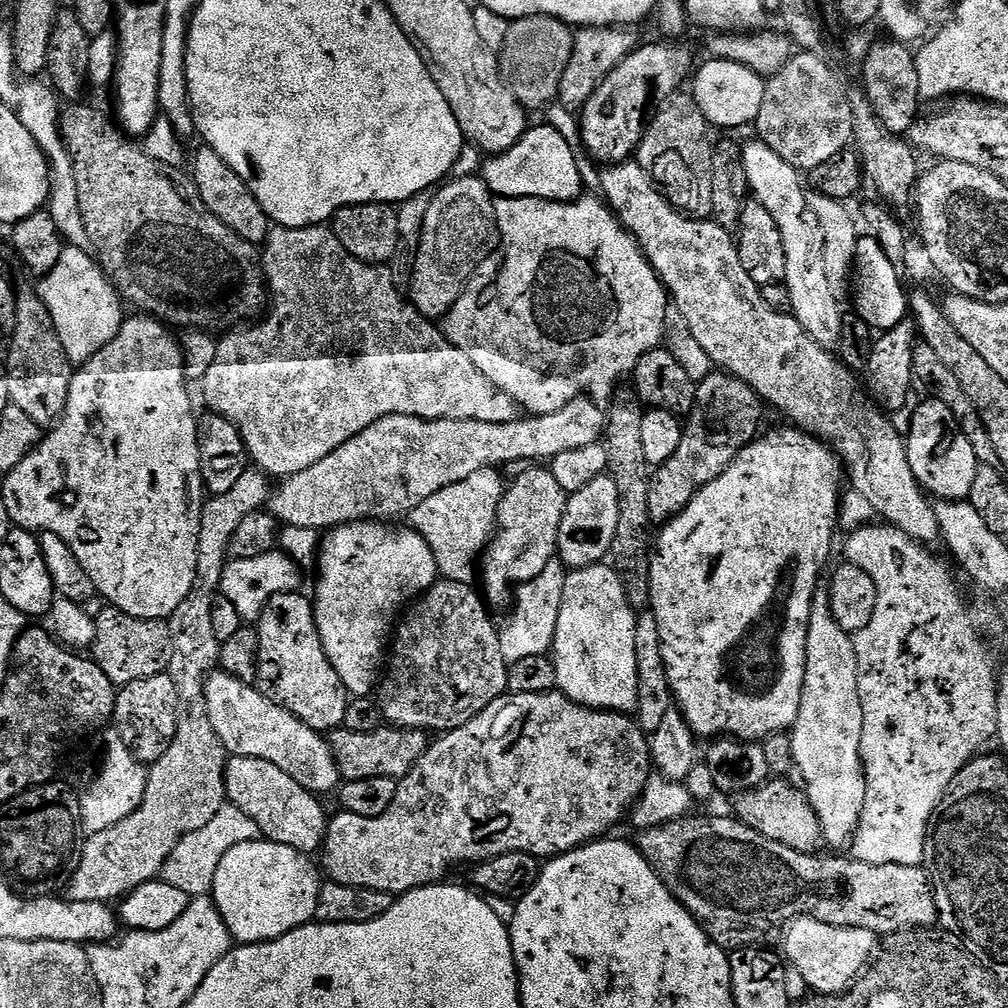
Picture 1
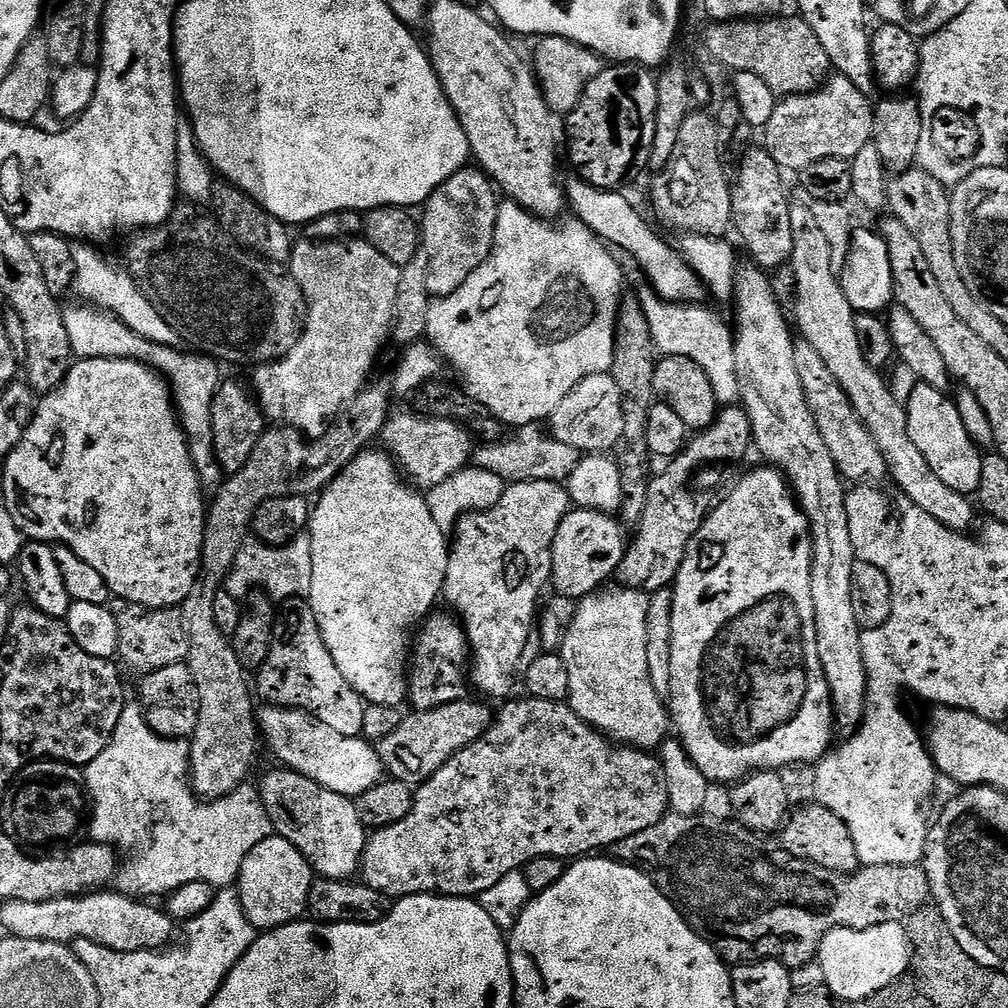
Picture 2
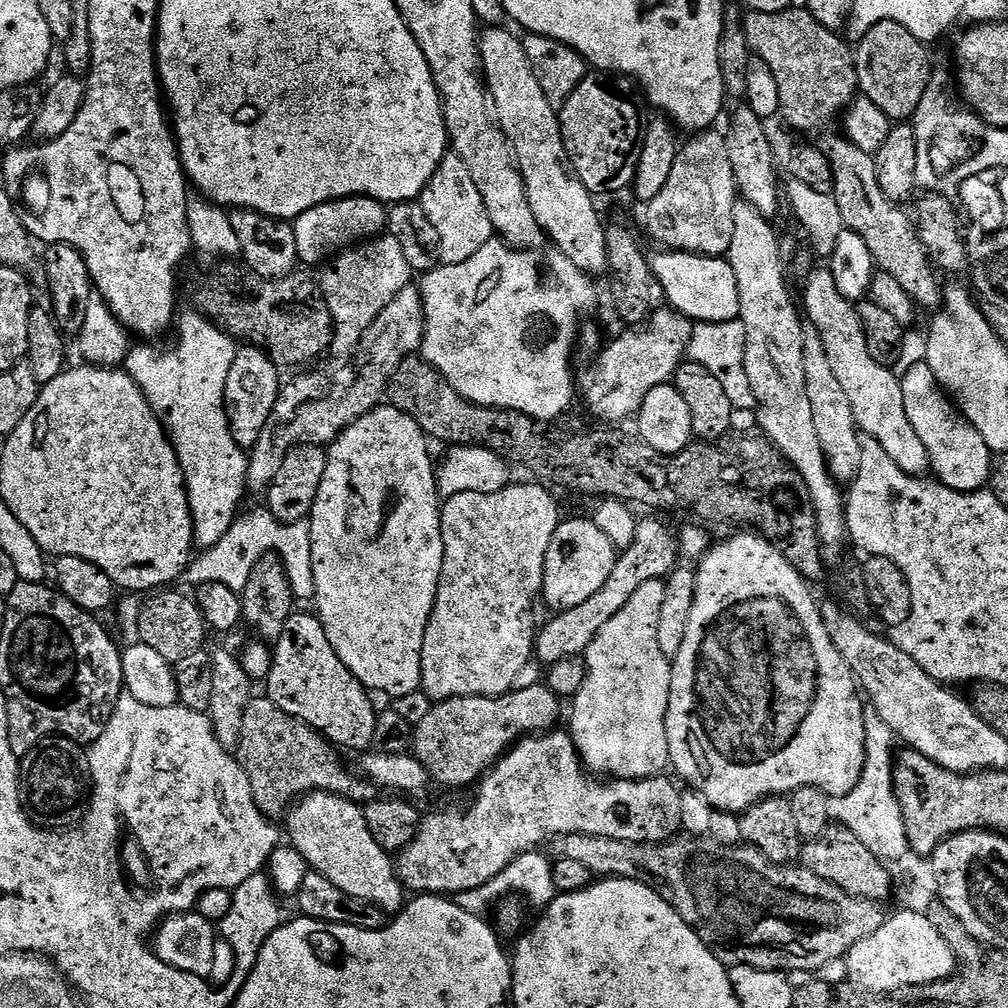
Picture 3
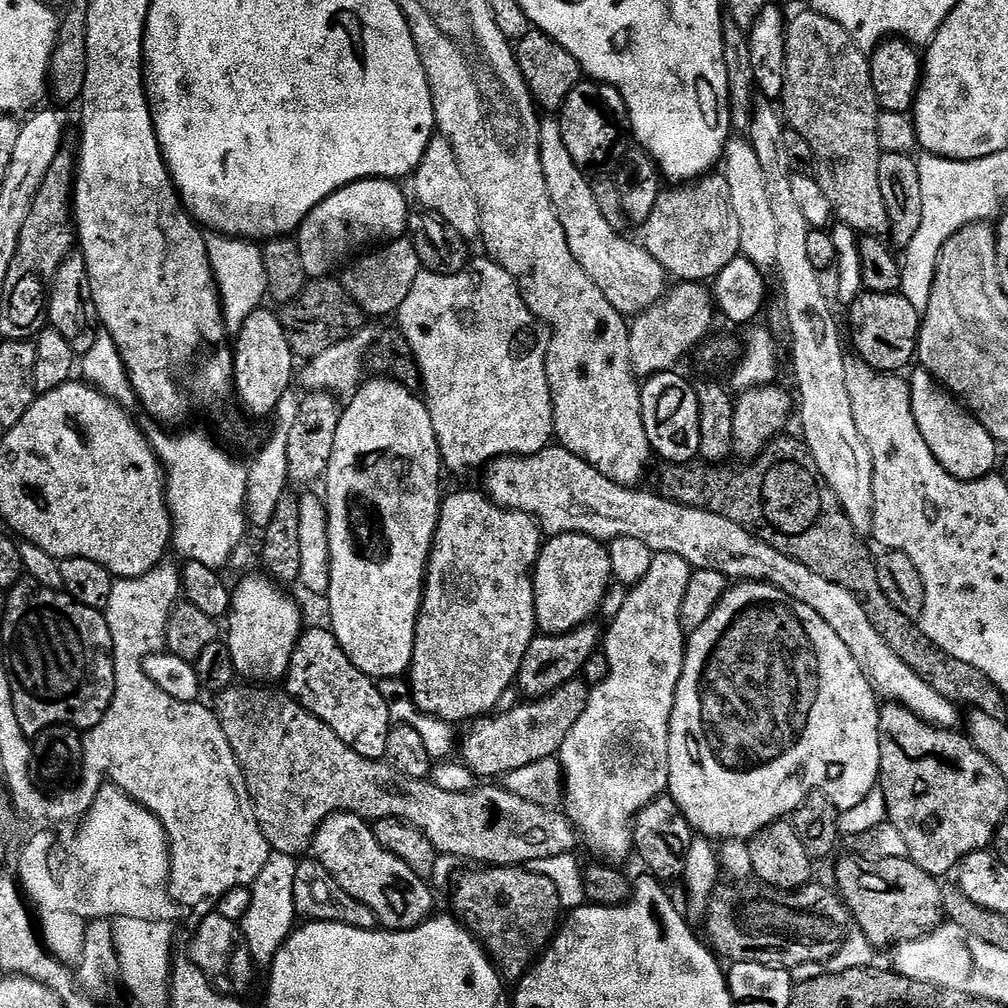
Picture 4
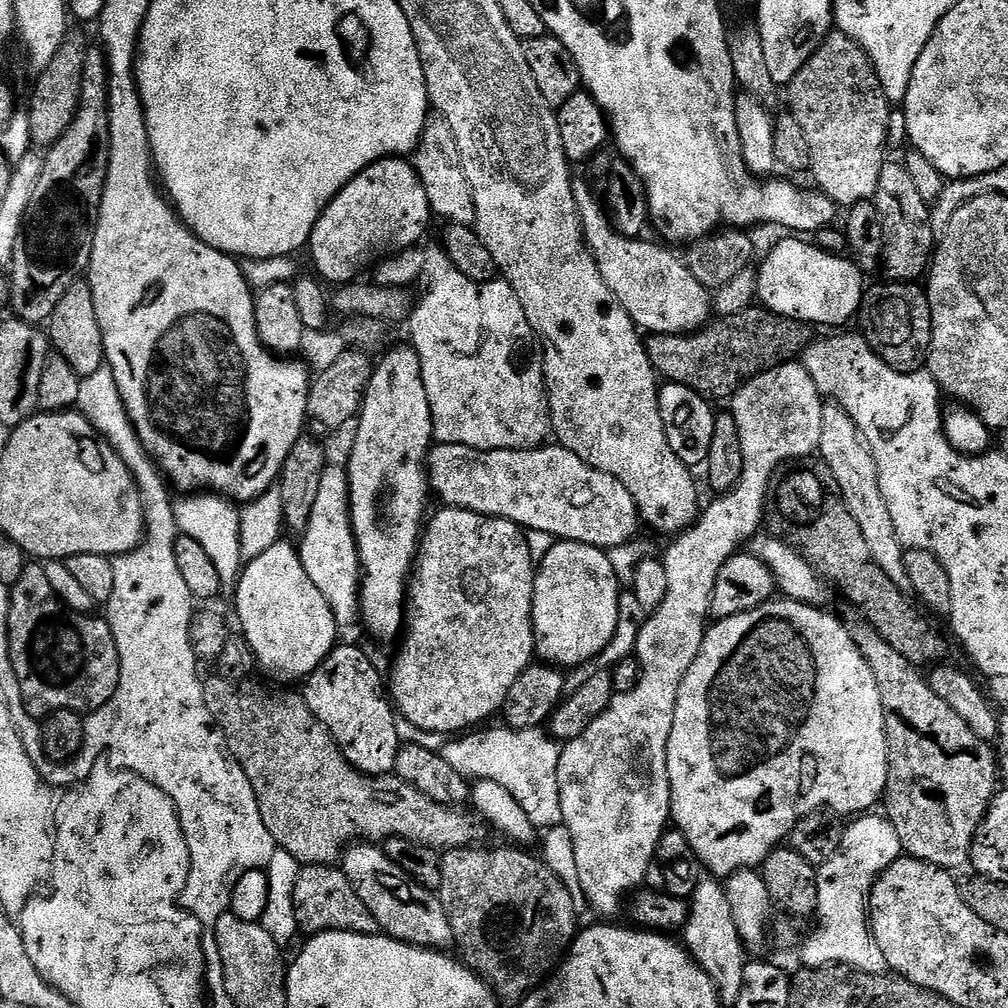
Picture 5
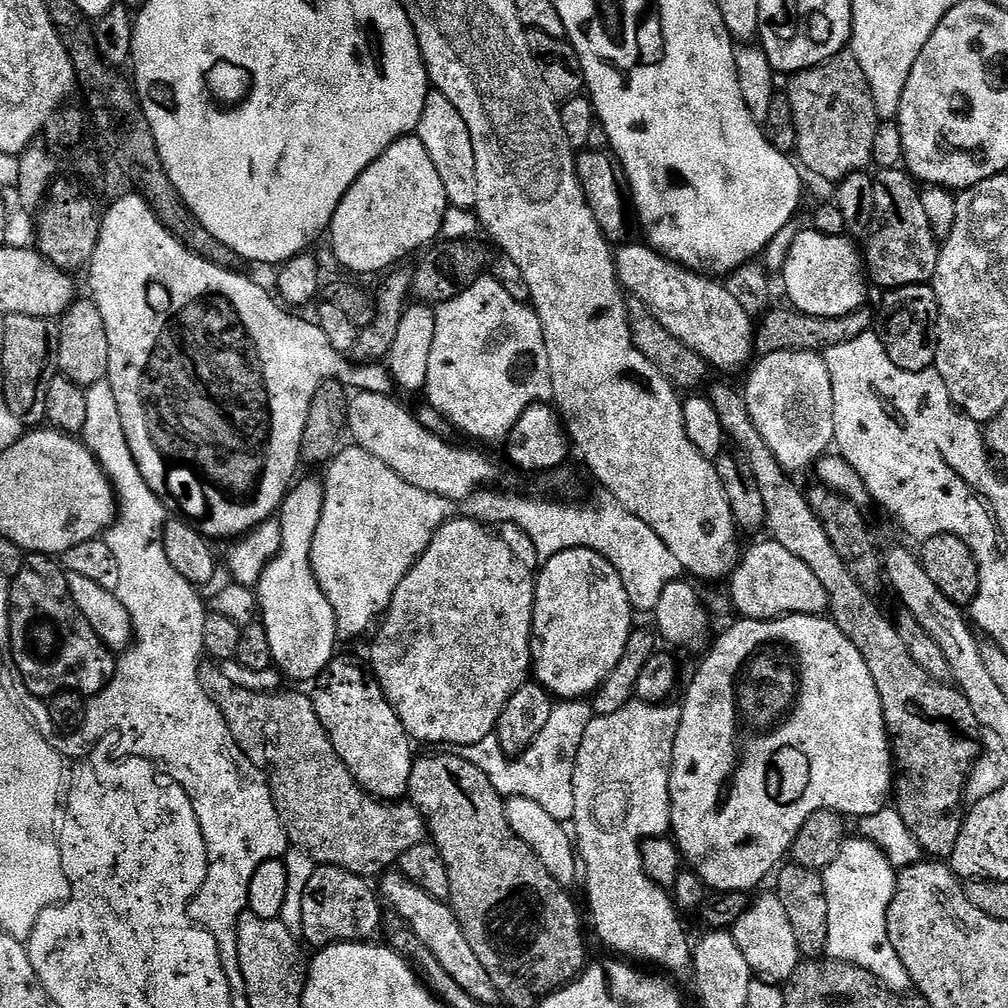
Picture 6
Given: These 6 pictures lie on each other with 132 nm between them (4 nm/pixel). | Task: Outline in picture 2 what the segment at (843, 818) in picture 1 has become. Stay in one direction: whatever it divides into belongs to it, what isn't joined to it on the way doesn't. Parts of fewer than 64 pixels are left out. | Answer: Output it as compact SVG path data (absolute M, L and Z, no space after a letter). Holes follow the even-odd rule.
M759 266L751 267L737 271L734 293L739 403L752 424L751 443L755 451L760 451L771 467L784 473L811 527L810 594L814 598L818 658L830 686L835 723L852 730L864 719L868 679L862 662L862 629L858 618L854 618L854 602L850 602L857 559L854 542L850 542L850 522L846 519L846 484L834 466L834 458L830 458L830 450L826 450L826 442L822 442L806 402L802 378L798 378L797 341L792 340L789 317L788 320L784 317L785 309L772 288L769 273Z

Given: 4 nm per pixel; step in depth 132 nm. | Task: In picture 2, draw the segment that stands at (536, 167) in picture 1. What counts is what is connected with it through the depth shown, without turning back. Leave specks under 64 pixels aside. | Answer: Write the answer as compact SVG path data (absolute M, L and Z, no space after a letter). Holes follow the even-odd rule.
M571 177L571 181L565 183L565 199L567 205L573 208L575 219L584 224L597 237L606 244L614 243L626 249L635 256L636 265L640 272L644 272L645 281L654 287L657 294L667 302L674 303L699 303L703 295L706 294L704 284L700 276L693 268L685 262L684 257L672 245L672 247L648 224L647 220L636 210L635 206L624 196L621 191L602 191L600 188L592 187L580 177Z

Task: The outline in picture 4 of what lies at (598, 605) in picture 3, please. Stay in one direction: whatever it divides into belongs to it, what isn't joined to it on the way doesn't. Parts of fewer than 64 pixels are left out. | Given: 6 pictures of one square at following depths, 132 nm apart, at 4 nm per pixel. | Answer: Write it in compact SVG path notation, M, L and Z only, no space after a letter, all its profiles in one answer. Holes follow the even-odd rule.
M596 622L578 626L569 632L545 636L538 634L526 646L526 654L522 657L522 666L516 675L515 687L519 688L521 697L529 700L541 700L554 690L566 686L566 682L577 679L581 675L586 662L598 652L602 644L602 628Z

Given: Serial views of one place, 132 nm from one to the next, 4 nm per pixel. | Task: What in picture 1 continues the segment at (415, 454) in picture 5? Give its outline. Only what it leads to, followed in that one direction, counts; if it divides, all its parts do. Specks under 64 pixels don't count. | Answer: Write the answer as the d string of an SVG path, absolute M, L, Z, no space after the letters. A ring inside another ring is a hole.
M379 519L340 524L323 537L318 553L320 581L316 584L314 595L318 634L322 638L330 666L338 670L338 678L342 678L346 690L353 697L371 697L377 691L398 617L406 606L423 596L440 576L434 550L426 538L422 538L422 534L415 532L411 526L391 528L390 525Z

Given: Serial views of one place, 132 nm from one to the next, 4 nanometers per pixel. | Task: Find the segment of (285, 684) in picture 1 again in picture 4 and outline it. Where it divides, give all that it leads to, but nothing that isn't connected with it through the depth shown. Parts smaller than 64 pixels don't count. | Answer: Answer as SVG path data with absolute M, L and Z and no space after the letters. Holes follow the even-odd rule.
M305 627L301 631L300 641L296 643L296 649L290 658L286 691L306 711L330 726L330 730L334 730L334 734L338 734L338 738L342 738L342 742L350 746L350 750L354 750L362 758L385 759L388 733L394 727L390 710L379 693L377 681L362 674L362 670L358 670L358 666L354 666L354 662L346 658L346 654L340 649L338 638L327 627Z

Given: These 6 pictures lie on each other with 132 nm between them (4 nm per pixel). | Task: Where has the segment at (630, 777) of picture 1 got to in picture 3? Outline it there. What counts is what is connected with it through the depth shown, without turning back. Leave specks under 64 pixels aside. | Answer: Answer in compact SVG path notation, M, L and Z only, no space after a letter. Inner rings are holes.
M553 730L550 732L545 732L543 734L537 734L534 736L525 736L524 739L516 741L515 744L512 745L511 748L508 749L507 752L504 753L503 756L497 760L496 765L489 770L489 772L485 772L483 776L480 777L478 783L475 785L474 791L476 793L472 796L472 801L469 802L468 805L463 808L460 804L452 804L449 808L440 808L437 812L432 812L423 817L420 821L420 829L418 830L418 834L414 838L414 842L410 842L410 846L406 846L398 855L395 857L394 863L396 865L396 872L400 876L400 880L404 883L405 889L409 893L412 894L431 894L433 896L442 896L445 898L452 898L456 895L457 892L462 891L470 891L474 890L475 887L482 886L486 882L490 882L495 875L501 874L502 870L509 866L510 862L514 862L516 858L523 852L534 852L537 851L541 846L539 844L547 845L551 842L555 836L565 836L566 834L594 834L595 836L601 836L602 838L618 838L622 842L642 842L643 844L661 844L662 842L666 842L667 840L672 839L673 836L677 835L682 829L682 796L681 789L676 789L674 785L671 784L670 781L667 780L667 775L661 774L659 776L651 776L650 778L642 778L641 780L613 780L611 778L601 778L599 775L593 774L587 771L584 767L584 761L580 758L580 752L576 748L576 743L572 741L572 733L571 731L564 730L564 732L560 732L561 730Z

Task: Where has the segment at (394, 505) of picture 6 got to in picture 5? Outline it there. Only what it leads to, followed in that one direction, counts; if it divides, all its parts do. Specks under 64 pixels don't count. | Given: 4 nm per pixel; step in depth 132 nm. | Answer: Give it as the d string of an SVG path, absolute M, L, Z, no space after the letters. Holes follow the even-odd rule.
M332 470L325 471L321 478L321 490L318 494L319 515L329 516L332 524L319 524L316 518L310 520L308 528L302 533L303 544L299 547L300 560L306 566L307 573L322 590L337 617L357 615L358 595L362 589L362 565L360 551L356 548L356 533L352 530L346 505L349 503L348 482ZM340 596L344 596L340 600Z

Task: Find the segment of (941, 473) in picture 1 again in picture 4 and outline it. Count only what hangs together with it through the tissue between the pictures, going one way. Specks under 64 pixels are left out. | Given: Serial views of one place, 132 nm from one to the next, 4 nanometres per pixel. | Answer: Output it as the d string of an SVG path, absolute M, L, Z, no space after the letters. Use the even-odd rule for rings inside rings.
M917 367L915 371L908 380L910 402L914 410L914 422L918 422L918 430L922 430L926 446L930 446L930 454L934 454L941 466L959 480L981 480L983 476L993 475L998 441L928 371L922 367Z

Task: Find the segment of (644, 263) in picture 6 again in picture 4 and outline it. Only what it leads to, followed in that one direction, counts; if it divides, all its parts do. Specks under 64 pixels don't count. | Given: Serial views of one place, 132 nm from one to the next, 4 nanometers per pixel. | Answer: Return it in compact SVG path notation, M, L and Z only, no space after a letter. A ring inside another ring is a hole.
M544 118L540 122L540 153L542 154L542 172L546 174L546 182L550 190L550 202L554 202L554 210L558 214L558 222L562 222L562 230L566 230L566 238L570 246L570 254L578 258L578 266L594 278L594 286L606 294L606 302L614 306L626 318L635 318L646 309L652 308L664 299L670 288L670 277L663 266L656 261L643 246L643 243L627 240L628 236L618 233L609 225L595 202L593 181L570 158L570 150L566 150L566 142L562 142L562 130L559 119Z

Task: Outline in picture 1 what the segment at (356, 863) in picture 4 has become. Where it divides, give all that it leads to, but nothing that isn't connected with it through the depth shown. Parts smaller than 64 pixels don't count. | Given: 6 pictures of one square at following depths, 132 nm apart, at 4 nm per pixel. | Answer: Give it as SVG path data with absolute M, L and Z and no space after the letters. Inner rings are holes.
M232 756L224 768L224 781L228 791L227 803L253 820L263 839L305 854L319 853L323 849L329 813L324 813L321 797L298 786L286 770L278 770L274 762L266 762L262 758Z

